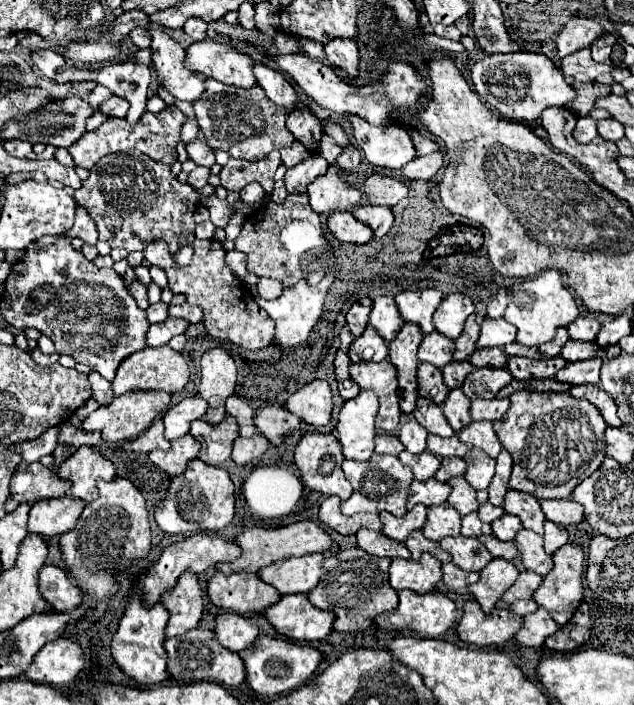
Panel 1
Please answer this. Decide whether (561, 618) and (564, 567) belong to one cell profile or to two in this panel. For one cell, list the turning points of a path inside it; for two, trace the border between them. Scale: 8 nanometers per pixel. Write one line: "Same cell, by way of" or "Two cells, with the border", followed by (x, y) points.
Same cell, by way of (562, 617), (561, 585)

